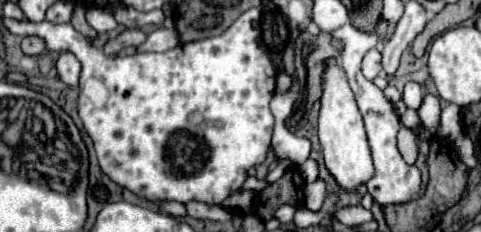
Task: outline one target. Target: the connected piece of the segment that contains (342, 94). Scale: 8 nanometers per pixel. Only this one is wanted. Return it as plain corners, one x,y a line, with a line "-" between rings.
337,59
327,61
327,71
323,77
319,141
323,147
323,155
325,155
325,165
341,189
359,191
375,175
375,167
371,161
371,149
367,145
367,135
365,135
365,127
363,127
363,117
357,109
353,91
349,87
347,77
345,77
343,69
339,67

